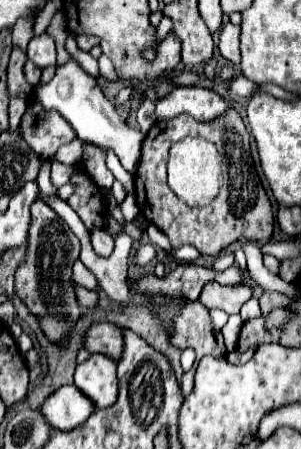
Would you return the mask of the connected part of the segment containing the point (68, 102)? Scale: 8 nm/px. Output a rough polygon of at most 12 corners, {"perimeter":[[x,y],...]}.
{"perimeter":[[74,59],[34,87],[82,143],[134,177],[144,135]]}

